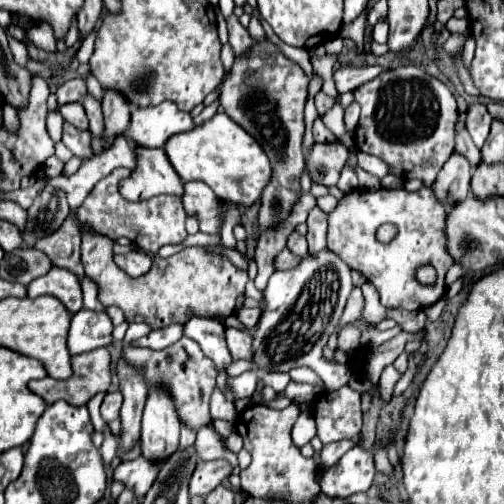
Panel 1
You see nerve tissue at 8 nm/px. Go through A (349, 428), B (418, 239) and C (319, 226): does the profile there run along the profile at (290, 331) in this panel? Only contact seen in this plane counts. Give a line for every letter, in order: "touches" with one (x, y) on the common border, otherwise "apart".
A: touches (339, 389)
B: touches (340, 256)
C: touches (317, 251)

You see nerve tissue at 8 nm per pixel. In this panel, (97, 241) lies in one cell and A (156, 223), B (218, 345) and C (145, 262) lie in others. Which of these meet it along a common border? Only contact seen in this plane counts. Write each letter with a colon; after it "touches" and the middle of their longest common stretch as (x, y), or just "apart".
A: touches (98, 232)
B: touches (196, 316)
C: touches (127, 273)

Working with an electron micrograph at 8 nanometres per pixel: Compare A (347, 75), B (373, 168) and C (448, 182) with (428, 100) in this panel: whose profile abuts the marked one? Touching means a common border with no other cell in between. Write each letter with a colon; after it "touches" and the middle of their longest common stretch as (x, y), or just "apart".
A: touches (370, 79)
B: touches (376, 157)
C: touches (441, 167)

